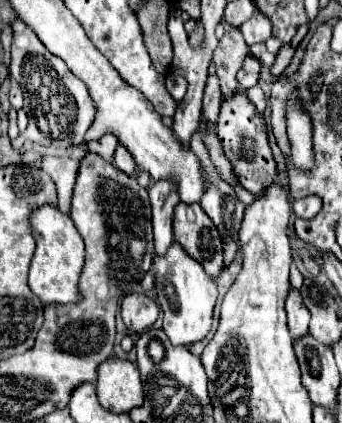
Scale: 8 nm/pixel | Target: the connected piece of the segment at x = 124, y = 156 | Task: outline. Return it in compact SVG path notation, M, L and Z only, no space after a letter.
M119 144L114 155L114 166L131 176L131 174L134 173L137 164L127 149Z

